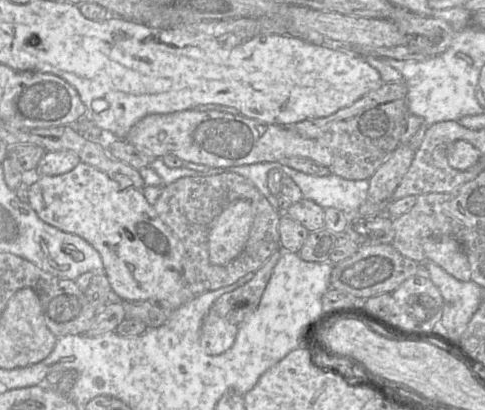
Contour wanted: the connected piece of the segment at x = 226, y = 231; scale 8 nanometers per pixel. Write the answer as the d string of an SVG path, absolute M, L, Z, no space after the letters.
M237 200L225 208L209 233L209 259L214 265L227 265L243 250L254 214L250 200Z

